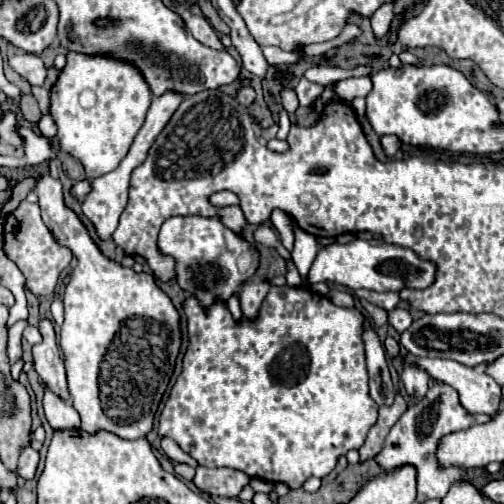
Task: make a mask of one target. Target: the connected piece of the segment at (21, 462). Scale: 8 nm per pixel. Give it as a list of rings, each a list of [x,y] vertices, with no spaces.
[[[28,446],[28,448],[20,454],[20,458],[18,458],[18,470],[16,470],[16,474],[18,474],[20,478],[24,478],[24,480],[32,480],[34,474],[36,474],[38,462],[40,462],[38,452]]]

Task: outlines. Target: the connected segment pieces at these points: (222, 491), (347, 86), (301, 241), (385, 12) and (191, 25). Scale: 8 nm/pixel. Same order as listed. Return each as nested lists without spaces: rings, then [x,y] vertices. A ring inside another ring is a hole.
[[[196,468],[194,484],[206,494],[224,496],[224,498],[238,498],[242,488],[250,482],[250,476],[242,470],[234,468]]]
[[[368,76],[362,78],[346,78],[332,86],[334,94],[340,100],[354,100],[356,96],[366,96],[372,90],[372,80]]]
[[[290,218],[290,224],[294,228],[294,250],[292,250],[292,260],[298,268],[298,274],[302,278],[302,286],[308,288],[308,270],[318,254],[318,244],[316,238],[304,230],[300,230],[300,226],[296,226],[296,222]]]
[[[384,4],[384,6],[380,6],[380,8],[374,12],[374,16],[370,18],[376,36],[384,36],[384,34],[390,30],[390,24],[392,24],[392,18],[394,18],[392,8],[394,8],[394,4]]]
[[[190,16],[190,18],[186,18],[186,28],[204,46],[210,46],[210,48],[216,48],[216,50],[226,50],[224,44],[220,42],[218,34],[214,32],[214,28],[208,24],[208,20],[204,16]]]

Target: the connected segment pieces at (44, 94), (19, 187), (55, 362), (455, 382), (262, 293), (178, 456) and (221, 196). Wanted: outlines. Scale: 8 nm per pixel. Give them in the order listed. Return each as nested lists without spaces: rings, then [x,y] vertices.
[[[32,86],[31,87],[33,95],[36,97],[38,102],[40,111],[42,115],[44,115],[44,110],[49,114],[49,106],[50,106],[50,92],[43,88],[42,86]]]
[[[26,178],[26,180],[18,182],[18,184],[14,186],[14,190],[12,190],[12,198],[6,202],[2,214],[4,214],[4,216],[12,214],[12,210],[16,210],[16,206],[18,206],[18,204],[20,204],[20,202],[22,202],[34,188],[36,188],[36,178]]]
[[[48,320],[40,322],[40,334],[42,342],[32,348],[34,354],[34,370],[42,378],[42,382],[64,402],[70,402],[70,392],[66,386],[66,372],[64,372],[64,362],[60,356],[60,346],[54,338],[54,326]]]
[[[406,358],[406,364],[414,362],[424,368],[434,380],[450,384],[458,390],[462,406],[474,414],[496,416],[502,402],[502,386],[496,384],[484,368],[470,368],[456,360],[444,358]]]
[[[248,282],[242,292],[240,292],[240,306],[242,306],[242,312],[244,312],[244,318],[248,320],[256,320],[256,314],[268,294],[270,286],[266,282]]]
[[[164,438],[164,440],[162,440],[162,450],[164,450],[174,462],[184,462],[184,464],[188,464],[188,466],[192,466],[192,468],[198,466],[198,462],[196,462],[192,456],[184,454],[184,452],[180,450],[180,446],[178,446],[174,440],[170,440],[170,438]]]
[[[221,191],[212,194],[209,197],[210,204],[216,206],[216,208],[226,208],[226,206],[234,206],[238,204],[238,196],[230,191]]]

